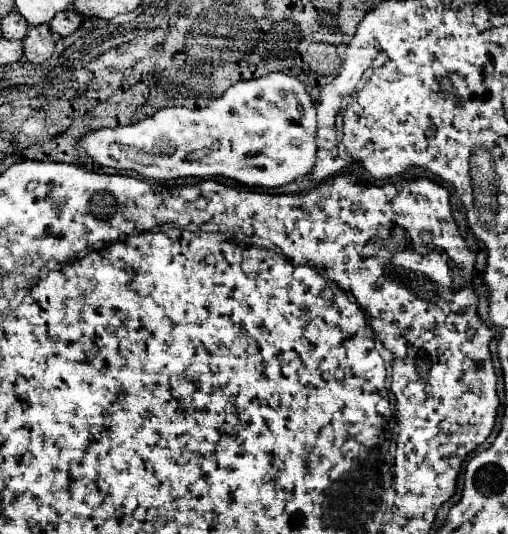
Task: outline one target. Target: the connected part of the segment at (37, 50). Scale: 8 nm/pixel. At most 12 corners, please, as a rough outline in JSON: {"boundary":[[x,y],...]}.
{"boundary":[[46,24],[30,26],[24,56],[42,64],[52,56],[54,36]]}

